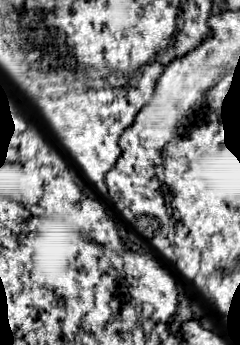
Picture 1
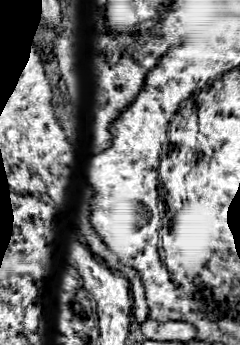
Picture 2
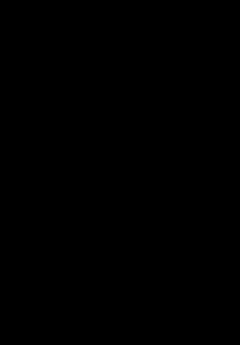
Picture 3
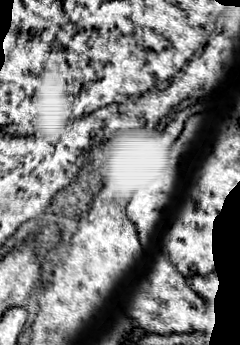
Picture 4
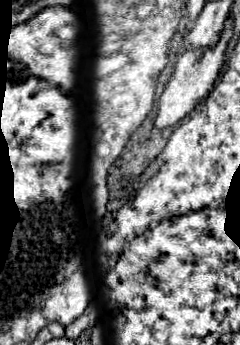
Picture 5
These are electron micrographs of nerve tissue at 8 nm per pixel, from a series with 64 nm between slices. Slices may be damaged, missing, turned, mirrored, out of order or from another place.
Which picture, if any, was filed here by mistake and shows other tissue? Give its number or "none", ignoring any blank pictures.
none

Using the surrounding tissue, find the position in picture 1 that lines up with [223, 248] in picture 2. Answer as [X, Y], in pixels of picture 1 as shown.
[237, 252]

